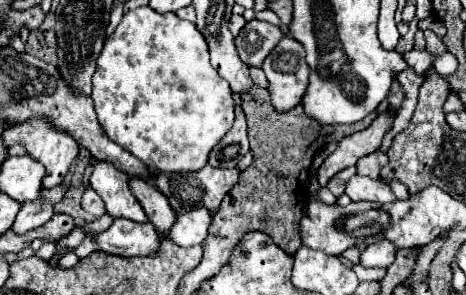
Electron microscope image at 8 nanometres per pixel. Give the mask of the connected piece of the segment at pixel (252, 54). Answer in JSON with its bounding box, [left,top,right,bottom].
[236,20,284,66]

